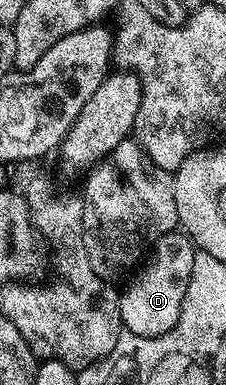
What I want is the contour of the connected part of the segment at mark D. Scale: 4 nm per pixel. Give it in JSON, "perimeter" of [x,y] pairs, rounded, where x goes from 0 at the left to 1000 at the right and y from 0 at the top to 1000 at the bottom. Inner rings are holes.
{"perimeter":[[[805,597],[752,603],[686,623],[606,704],[575,719],[580,740],[540,751],[527,771],[535,826],[558,860],[597,873],[677,878],[783,847],[801,826],[801,784],[819,784],[819,753],[836,753],[836,732],[854,722],[867,652],[863,631]]]}

